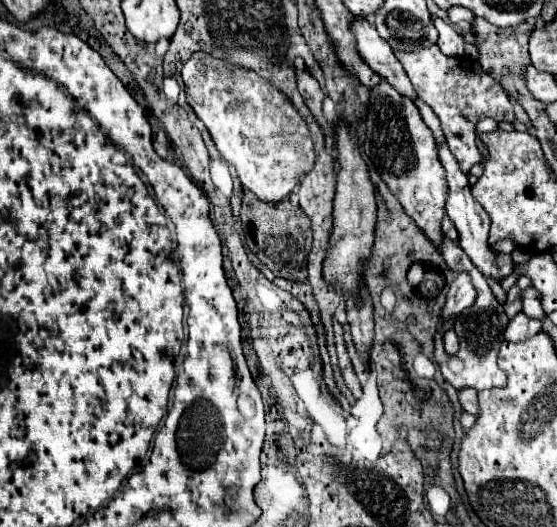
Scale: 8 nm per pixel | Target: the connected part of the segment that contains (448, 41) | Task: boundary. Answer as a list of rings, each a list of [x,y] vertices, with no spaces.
[[[435,19],[433,21],[437,31],[439,31],[439,39],[437,39],[437,45],[441,47],[443,53],[447,55],[455,55],[455,57],[461,57],[463,55],[463,37],[449,25],[445,23],[443,19]]]

